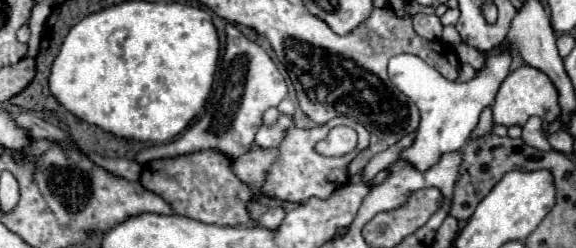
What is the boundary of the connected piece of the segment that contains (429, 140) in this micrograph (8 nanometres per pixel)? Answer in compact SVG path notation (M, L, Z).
M501 48L499 52L489 50L485 52L485 66L471 78L469 82L451 82L443 78L433 66L423 62L415 54L397 54L389 60L387 74L397 90L401 90L407 98L415 100L419 112L421 112L421 124L417 128L417 140L413 146L403 150L401 158L411 162L419 170L431 168L441 154L455 152L463 144L467 144L469 134L479 122L479 116L483 108L491 106L495 100L495 94L509 74L511 68L511 50Z

